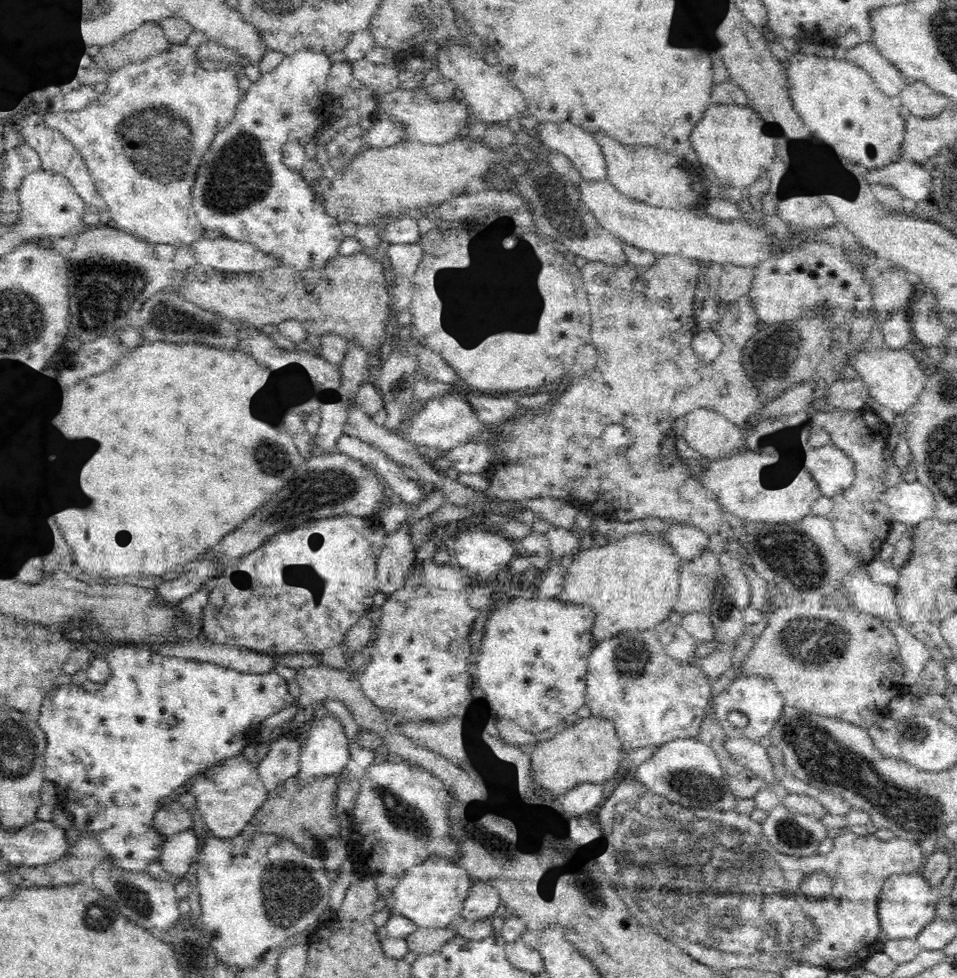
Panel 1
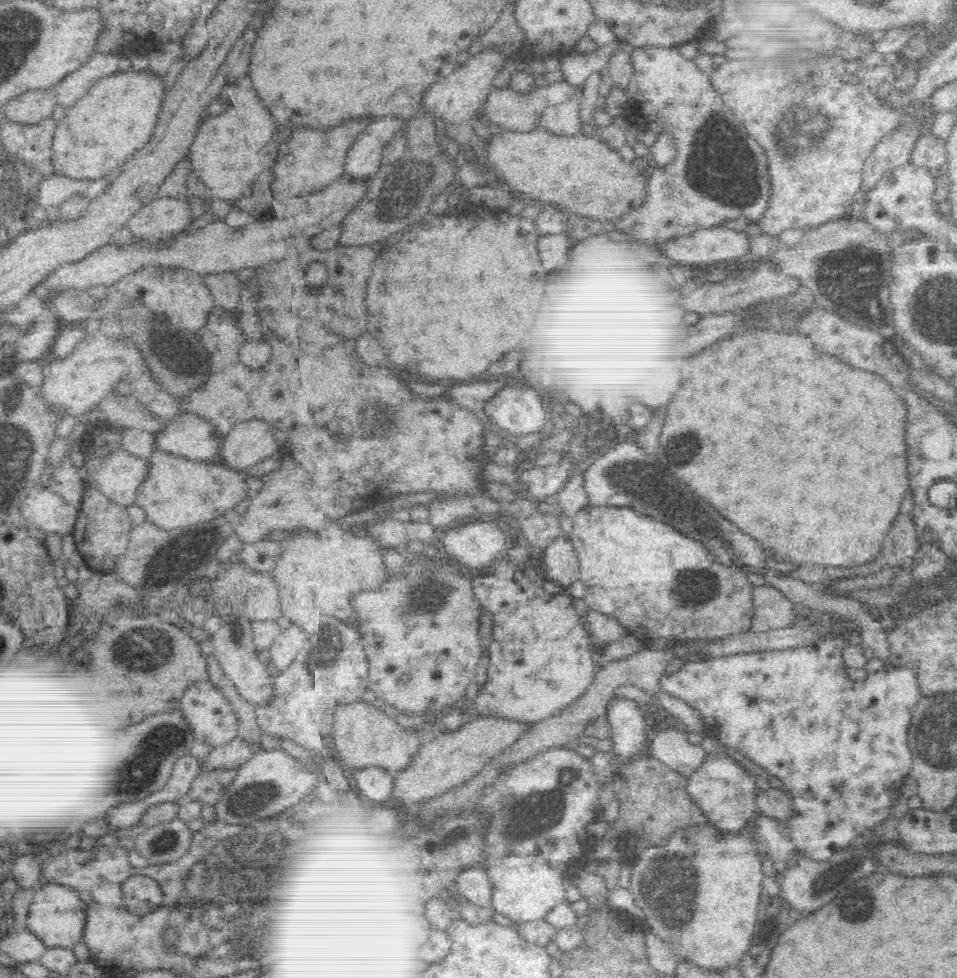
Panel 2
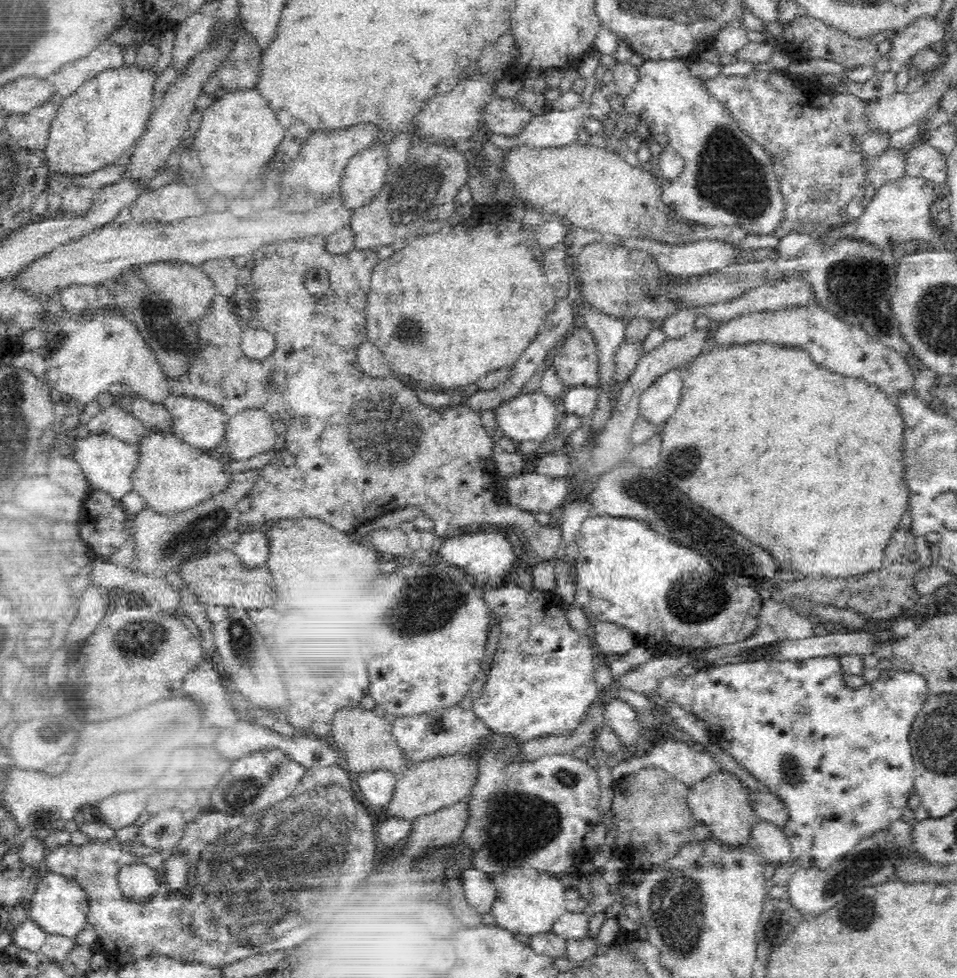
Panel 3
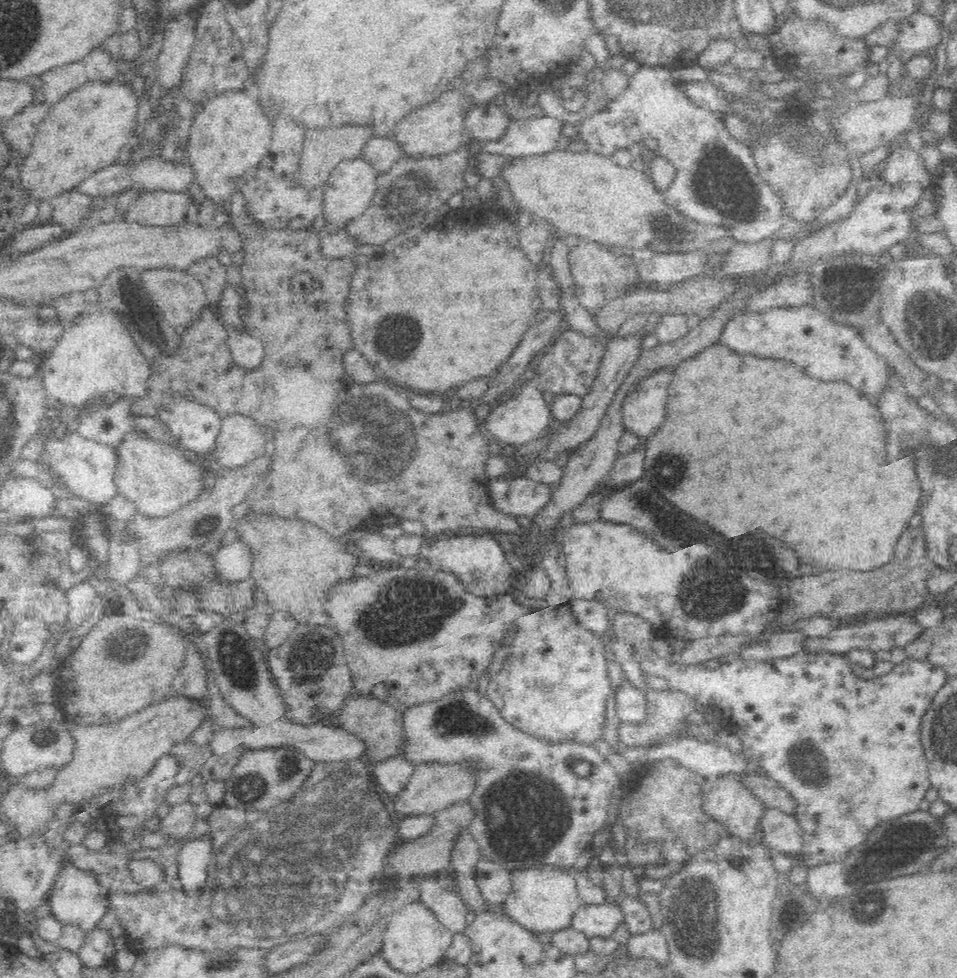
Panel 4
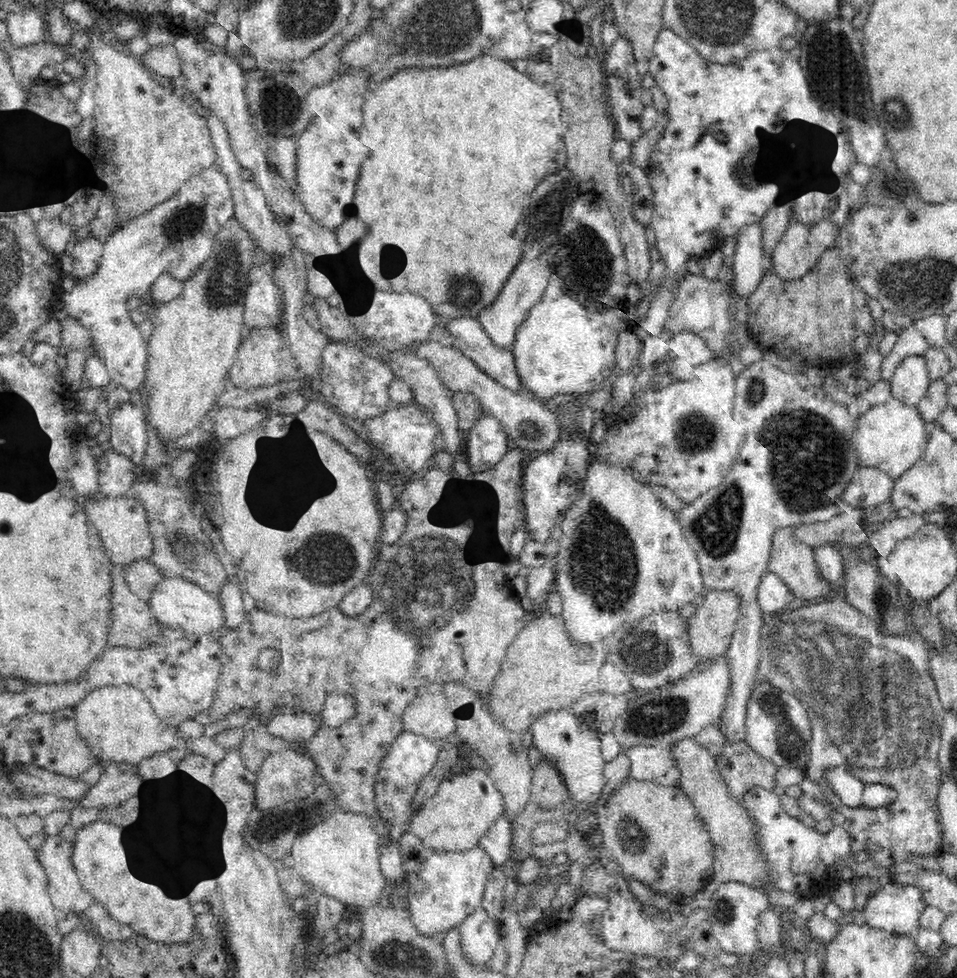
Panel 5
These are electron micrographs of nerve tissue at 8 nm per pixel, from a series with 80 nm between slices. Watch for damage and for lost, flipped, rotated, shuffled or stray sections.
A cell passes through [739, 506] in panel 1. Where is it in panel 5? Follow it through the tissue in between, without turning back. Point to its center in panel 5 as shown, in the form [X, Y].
[452, 819]

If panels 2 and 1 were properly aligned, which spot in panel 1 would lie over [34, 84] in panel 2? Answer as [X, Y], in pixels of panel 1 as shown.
[924, 74]

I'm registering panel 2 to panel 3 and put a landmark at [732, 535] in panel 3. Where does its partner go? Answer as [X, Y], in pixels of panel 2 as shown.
[730, 525]

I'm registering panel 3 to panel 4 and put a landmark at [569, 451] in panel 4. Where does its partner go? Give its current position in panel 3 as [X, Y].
[582, 445]

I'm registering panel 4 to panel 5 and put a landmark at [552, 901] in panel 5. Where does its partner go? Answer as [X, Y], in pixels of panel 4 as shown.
[60, 566]

